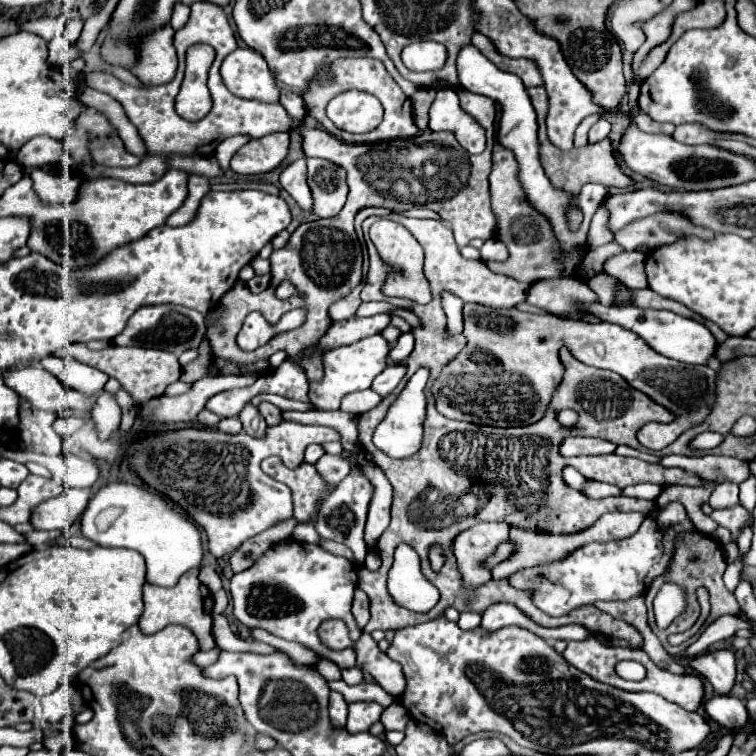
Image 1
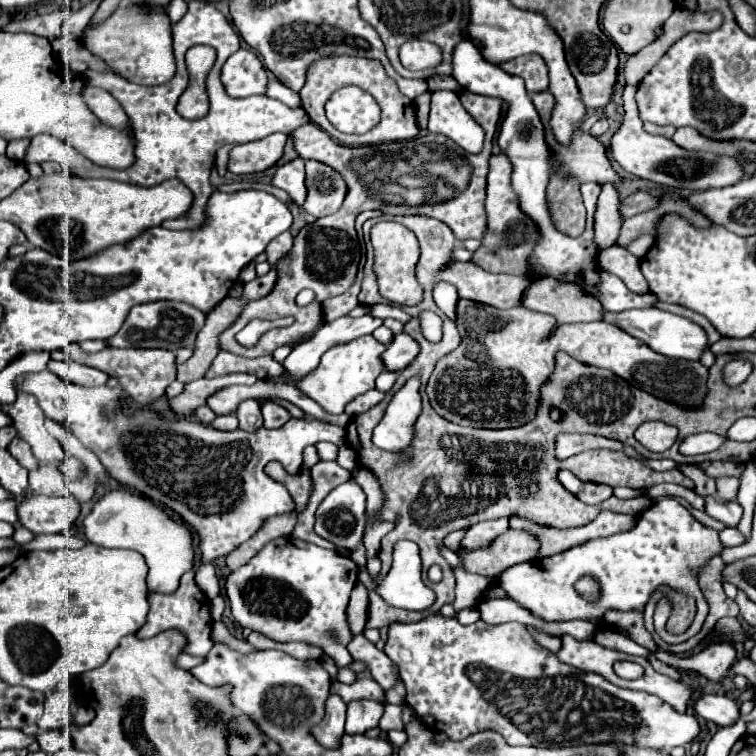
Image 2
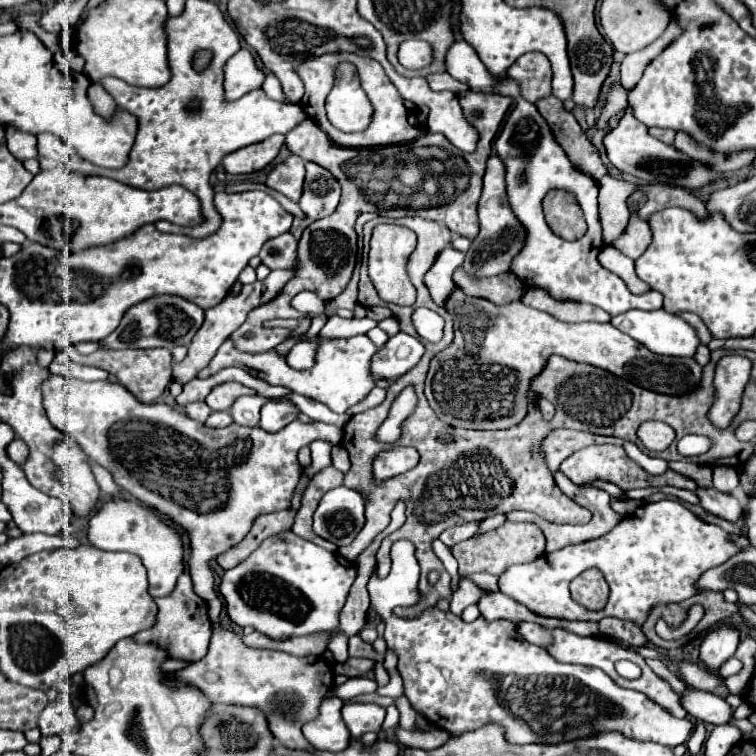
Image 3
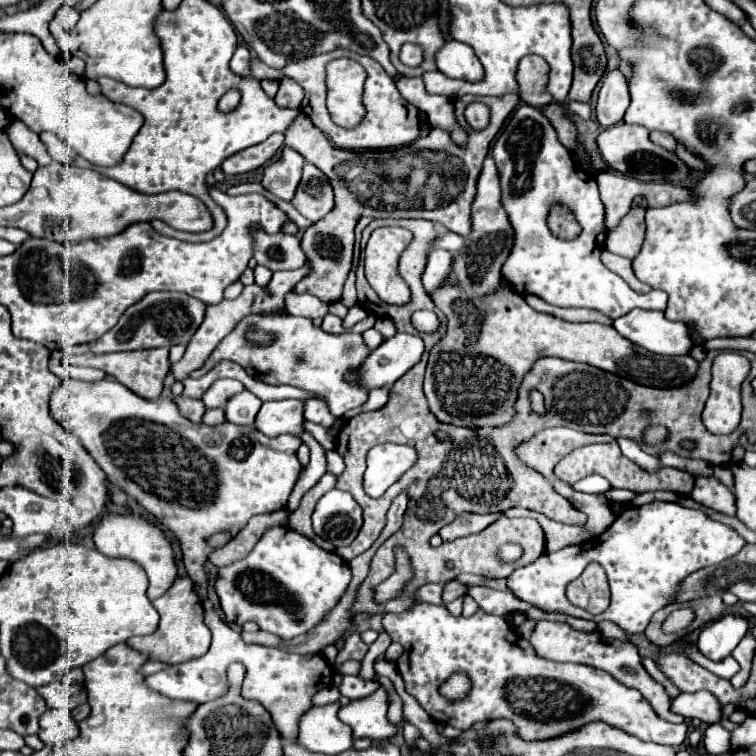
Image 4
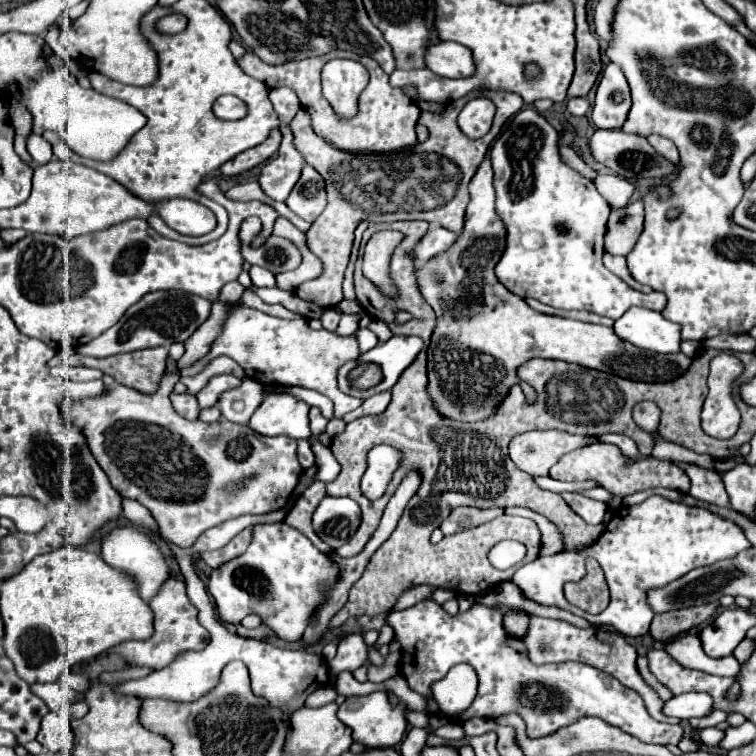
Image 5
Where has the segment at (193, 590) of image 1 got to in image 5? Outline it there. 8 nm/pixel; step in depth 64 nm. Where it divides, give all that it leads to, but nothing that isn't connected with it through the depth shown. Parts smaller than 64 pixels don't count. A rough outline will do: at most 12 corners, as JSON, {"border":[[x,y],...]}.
{"border":[[170,578],[148,604],[154,636],[110,652],[160,670],[210,642],[186,584]]}

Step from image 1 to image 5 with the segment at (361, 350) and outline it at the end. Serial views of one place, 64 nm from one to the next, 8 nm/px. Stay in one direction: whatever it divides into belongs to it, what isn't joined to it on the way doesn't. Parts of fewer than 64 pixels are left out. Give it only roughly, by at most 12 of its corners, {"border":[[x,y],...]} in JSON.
{"border":[[250,308],[230,310],[210,352],[182,376],[228,356],[260,384],[302,386],[358,408],[340,366],[356,334],[312,330]]}

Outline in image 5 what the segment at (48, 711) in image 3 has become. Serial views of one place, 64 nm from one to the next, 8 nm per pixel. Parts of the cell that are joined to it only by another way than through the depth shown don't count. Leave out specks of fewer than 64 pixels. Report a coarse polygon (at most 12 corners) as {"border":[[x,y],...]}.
{"border":[[50,712],[36,740],[50,752],[70,748],[70,718]]}

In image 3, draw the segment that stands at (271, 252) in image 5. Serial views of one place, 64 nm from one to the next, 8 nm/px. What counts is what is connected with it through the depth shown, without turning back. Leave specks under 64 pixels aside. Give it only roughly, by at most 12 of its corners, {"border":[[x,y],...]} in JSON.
{"border":[[276,236],[260,250],[268,268],[296,266],[296,238]]}

